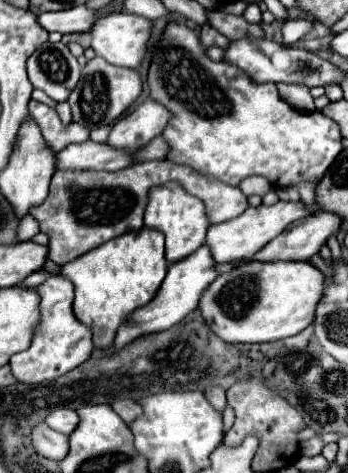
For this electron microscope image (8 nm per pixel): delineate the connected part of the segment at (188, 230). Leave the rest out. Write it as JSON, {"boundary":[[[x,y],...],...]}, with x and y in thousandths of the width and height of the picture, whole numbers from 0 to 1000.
{"boundary":[[[480,385],[468,393],[434,397],[428,431],[417,444],[417,478],[463,486],[474,495],[474,541],[486,554],[509,554],[572,524],[583,516],[601,474],[606,469],[595,461],[589,431],[572,419],[537,410],[514,385]]]}

